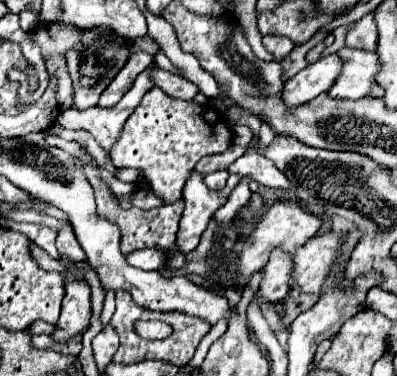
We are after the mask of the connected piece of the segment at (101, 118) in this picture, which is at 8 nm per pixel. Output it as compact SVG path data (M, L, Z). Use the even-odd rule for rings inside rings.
M152 63L139 74L139 77L135 79L135 85L125 93L125 97L117 105L113 105L113 107L91 107L85 111L69 109L69 111L63 111L57 117L57 121L67 129L89 131L105 151L111 151L111 147L117 141L129 113L133 113L135 105L139 105L141 97L151 89L149 74L154 67L155 64Z

